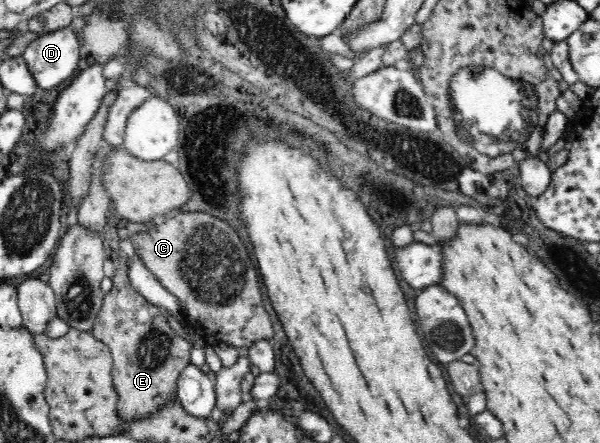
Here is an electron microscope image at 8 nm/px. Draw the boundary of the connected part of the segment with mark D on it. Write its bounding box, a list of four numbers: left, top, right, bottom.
[22,27,80,89]

